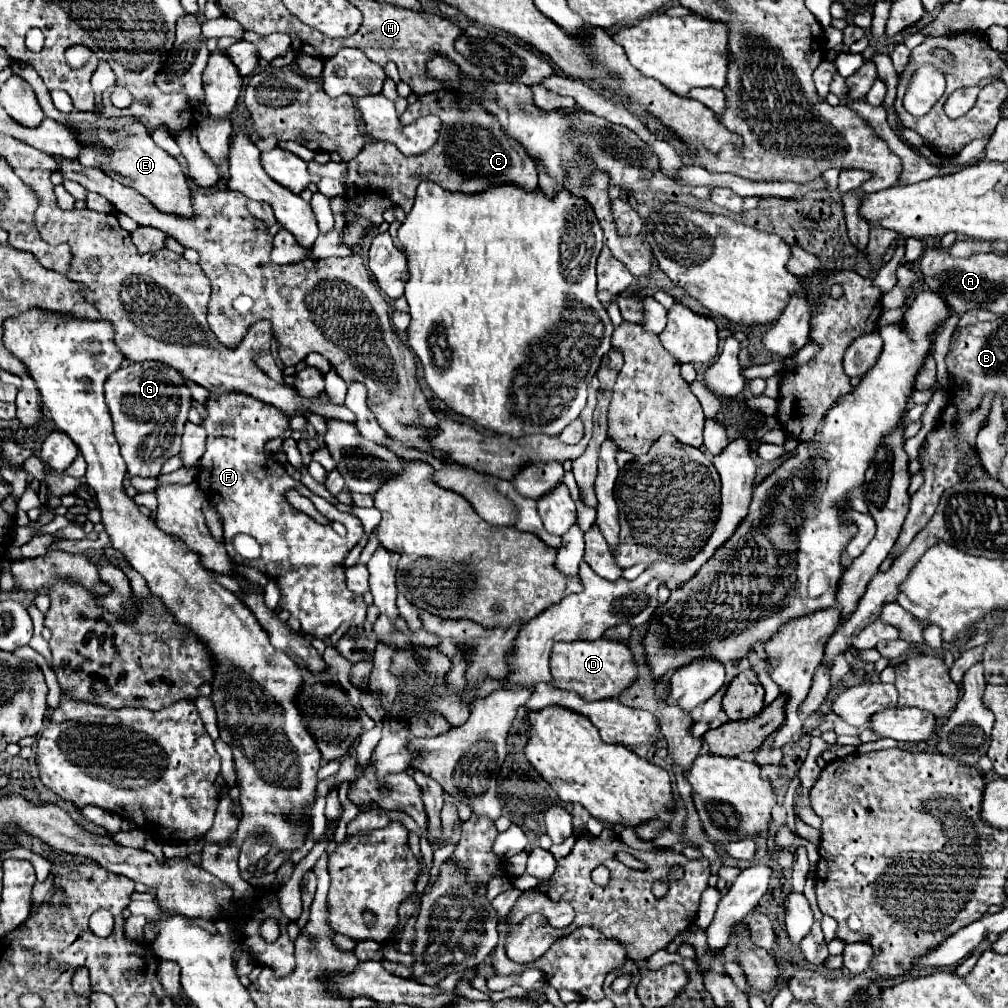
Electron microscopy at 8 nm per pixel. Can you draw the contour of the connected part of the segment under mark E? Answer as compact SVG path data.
M132 124L126 128L118 128L118 130L106 130L110 140L108 140L108 152L92 152L92 148L86 148L86 152L82 152L82 156L78 156L78 162L86 164L86 166L102 166L102 170L110 170L110 172L118 172L122 176L128 178L128 186L136 188L142 196L146 196L160 212L172 212L176 216L184 216L184 218L192 218L194 216L194 206L192 206L192 190L188 186L188 178L182 172L180 162L170 156L168 152L164 152L162 148L158 148L150 134L146 132L146 128L142 124Z

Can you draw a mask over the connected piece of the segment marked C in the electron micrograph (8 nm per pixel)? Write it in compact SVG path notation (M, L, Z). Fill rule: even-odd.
M436 92L432 98L422 96L424 106L430 114L442 114L444 126L438 142L424 154L404 156L394 144L389 142L368 142L360 154L348 164L348 210L350 216L370 218L374 224L382 224L382 212L392 206L402 206L406 212L412 208L416 186L422 180L434 180L442 184L446 190L462 190L462 192L480 192L492 184L516 182L520 186L536 188L538 186L538 170L536 164L498 128L498 122L484 108L468 108L458 110L454 104L452 92ZM452 120L452 124L446 124ZM358 194L358 198L356 198Z

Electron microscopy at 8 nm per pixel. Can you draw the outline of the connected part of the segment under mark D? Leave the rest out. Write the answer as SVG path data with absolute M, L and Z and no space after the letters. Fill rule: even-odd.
M598 638L598 640L576 640L554 644L550 655L552 686L562 690L572 690L580 694L582 700L604 700L618 696L636 678L636 666L632 662L630 650L622 642Z

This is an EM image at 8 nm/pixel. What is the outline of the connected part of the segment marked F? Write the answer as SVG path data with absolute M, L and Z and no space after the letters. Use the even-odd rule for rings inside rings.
M210 392L208 400L202 404L206 410L206 418L202 418L202 426L208 432L206 438L206 452L204 456L198 460L198 488L206 494L208 502L214 506L214 510L218 512L220 520L222 520L222 528L224 528L224 546L228 556L234 562L242 562L248 564L260 572L264 572L270 580L276 582L282 598L280 598L280 608L286 610L292 618L300 620L302 632L316 636L318 640L332 636L342 624L350 624L354 628L362 628L364 620L366 620L366 602L360 594L350 592L346 588L346 576L344 576L344 560L346 554L358 544L360 536L364 534L362 522L360 518L338 510L332 502L324 500L322 496L314 494L310 488L306 488L302 482L294 480L280 462L274 460L274 456L266 450L266 442L272 438L282 436L288 430L288 422L290 418L278 410L272 404L266 404L262 400L256 400L250 394L244 392L222 392L222 394L214 394ZM296 490L302 496L306 496L316 510L330 522L342 522L348 530L346 536L338 536L330 524L318 524L314 518L310 518L308 514L296 510L288 500L286 500L286 492ZM236 534L250 534L262 548L260 558L256 560L242 560L240 554L234 550L232 546L232 538Z

